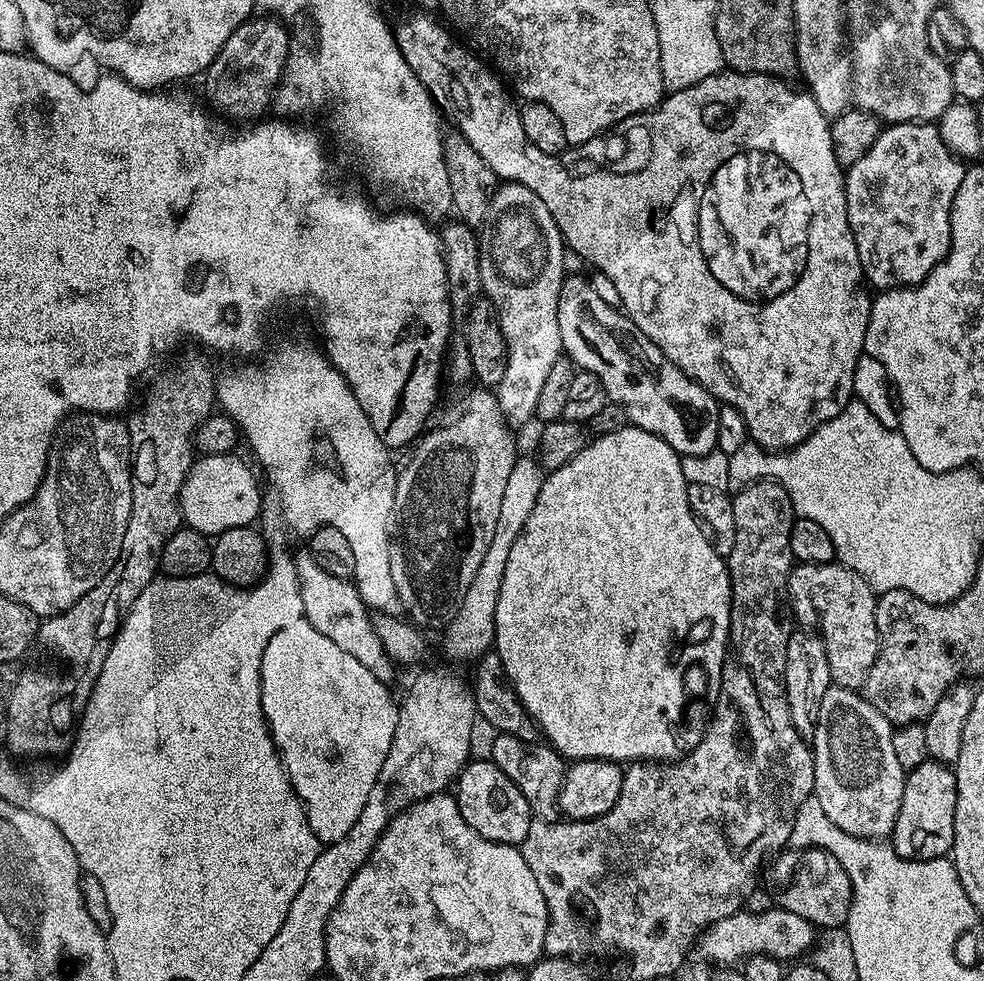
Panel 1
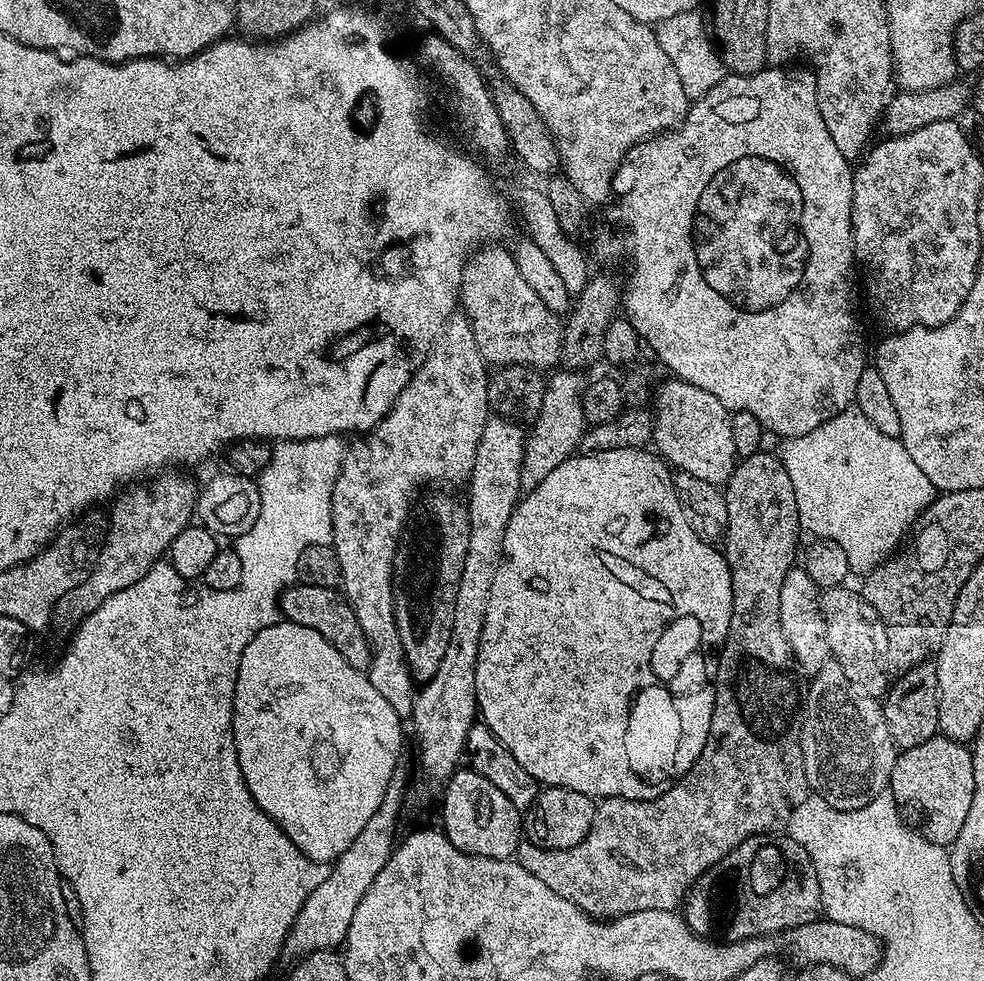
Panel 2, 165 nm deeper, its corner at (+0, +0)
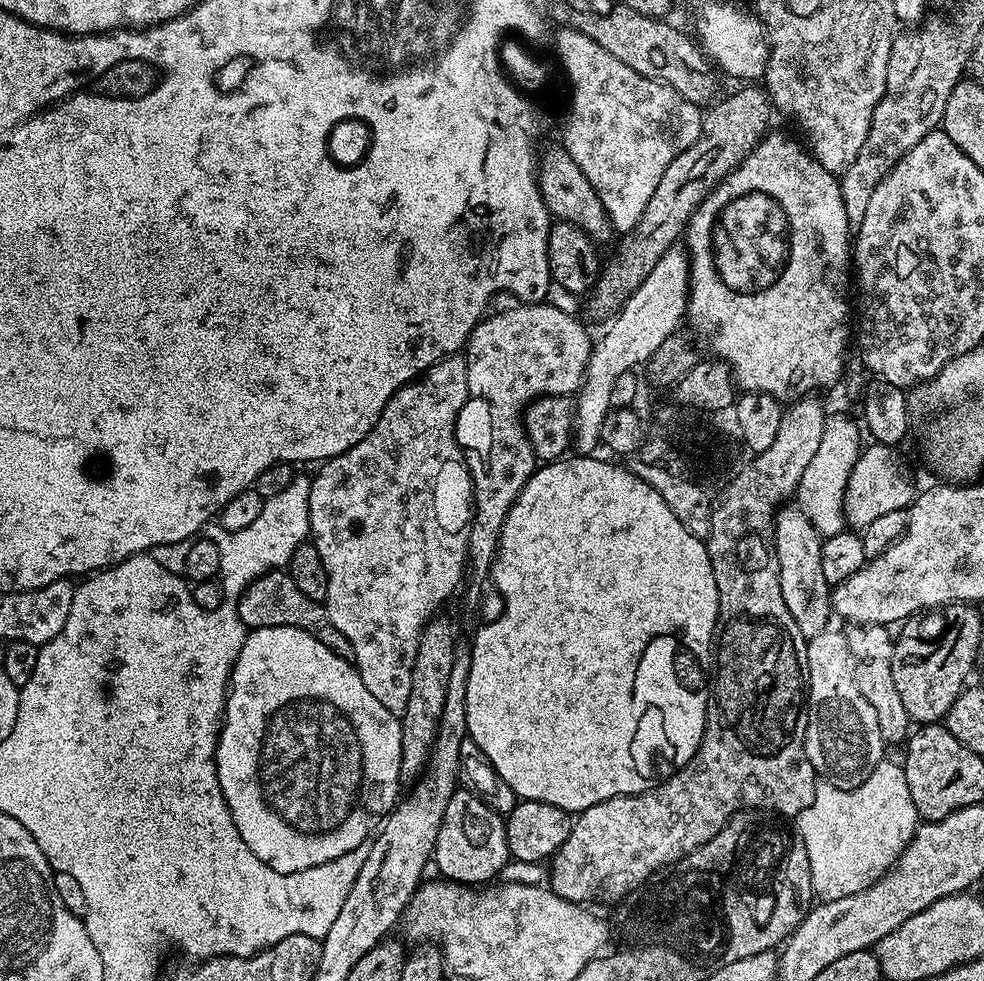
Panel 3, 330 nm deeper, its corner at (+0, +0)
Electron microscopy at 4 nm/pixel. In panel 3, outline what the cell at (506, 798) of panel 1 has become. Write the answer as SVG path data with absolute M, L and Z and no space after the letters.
M457 790L450 802L446 802L446 814L442 814L442 826L438 830L434 868L445 880L455 880L458 884L484 886L495 876L499 877L509 863L506 842L506 820L486 802L482 802L473 792Z

